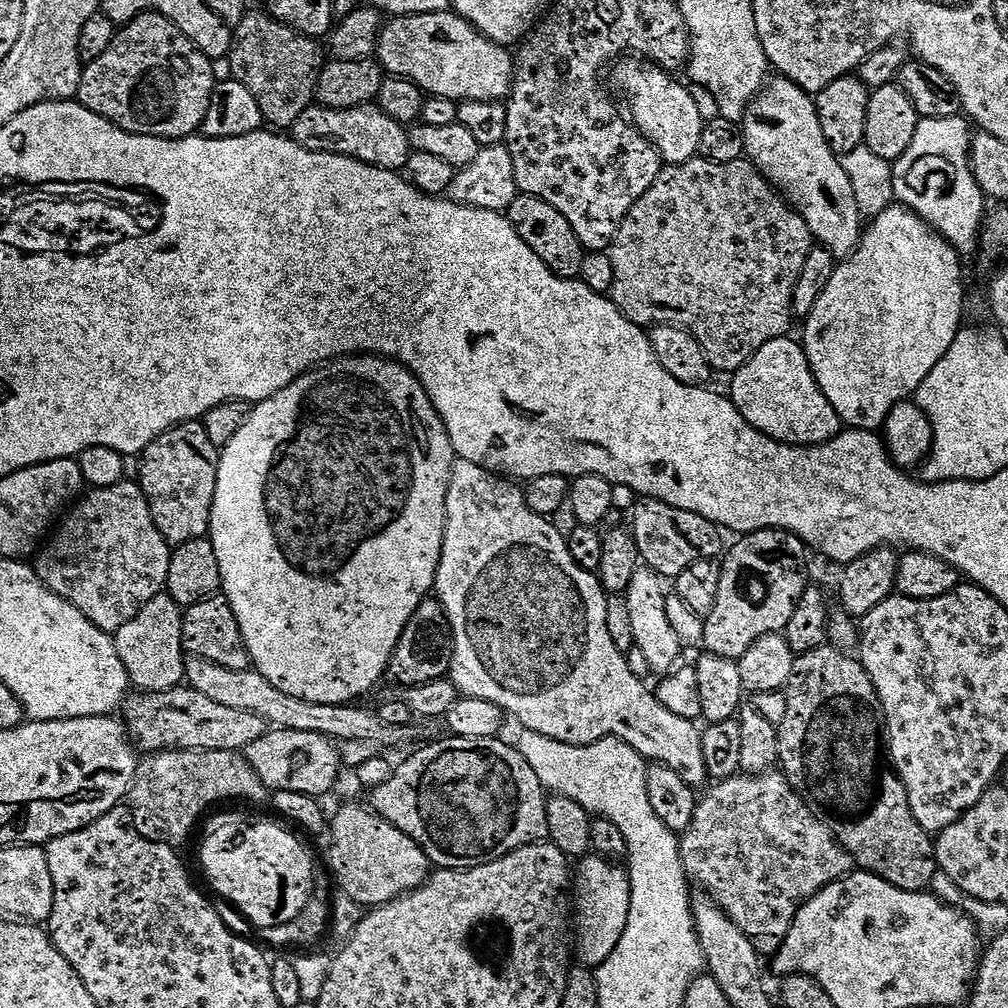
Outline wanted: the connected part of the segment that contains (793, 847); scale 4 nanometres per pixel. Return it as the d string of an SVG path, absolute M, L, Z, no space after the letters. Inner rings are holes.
M769 770L759 774L739 774L730 777L728 780L713 783L708 790L709 792L705 796L701 795L699 797L696 813L694 814L694 822L690 822L688 829L680 836L680 853L682 854L684 869L688 872L688 879L693 885L701 884L704 887L701 889L711 896L717 906L752 939L752 944L761 957L775 957L786 938L786 934L790 934L790 926L794 922L794 918L801 906L810 898L814 898L814 894L818 894L826 886L844 879L845 876L853 871L854 861L852 855L836 841L834 833L813 814L807 801L803 800L795 792L792 788L792 783L789 782L783 771Z

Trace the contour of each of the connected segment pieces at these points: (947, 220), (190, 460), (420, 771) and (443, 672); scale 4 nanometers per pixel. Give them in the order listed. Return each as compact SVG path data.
M963 115L922 118L906 154L891 165L893 194L903 207L922 218L960 254L976 252L986 215L986 197L972 173L970 149L973 133Z
M189 422L163 432L139 457L139 486L148 499L158 530L169 545L185 544L209 535L220 454L221 449L206 438L203 423Z
M453 735L449 739L440 740L437 744L428 744L425 748L418 749L409 760L404 760L401 764L397 763L390 782L371 789L370 796L372 796L372 801L370 801L370 807L372 811L377 812L382 819L393 824L398 830L402 830L402 834L406 834L411 838L425 852L429 861L440 870L465 870L486 866L498 858L509 856L511 852L518 850L522 846L547 841L549 797L546 795L546 789L542 782L539 781L538 775L530 768L530 764L526 762L526 758L522 756L519 749L511 743L508 745L506 741L502 740L503 738L467 740L466 737Z
M435 598L423 600L410 618L402 638L388 663L387 679L400 688L420 688L426 682L443 680L451 673L454 658L454 638L448 615Z

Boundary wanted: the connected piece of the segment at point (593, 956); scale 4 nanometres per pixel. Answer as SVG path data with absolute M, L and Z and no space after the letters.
M589 854L579 861L580 869L574 872L574 956L581 965L589 970L599 968L610 954L622 942L622 934L626 930L626 922L630 918L630 890L632 877L623 867L603 860L597 854Z

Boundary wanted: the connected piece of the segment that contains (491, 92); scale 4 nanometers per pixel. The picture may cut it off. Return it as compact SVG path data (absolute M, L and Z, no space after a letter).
M452 10L389 19L380 33L378 63L389 77L405 77L428 96L441 96L457 102L507 101L512 90L512 77L516 74L513 53L505 45L484 36L470 22Z

